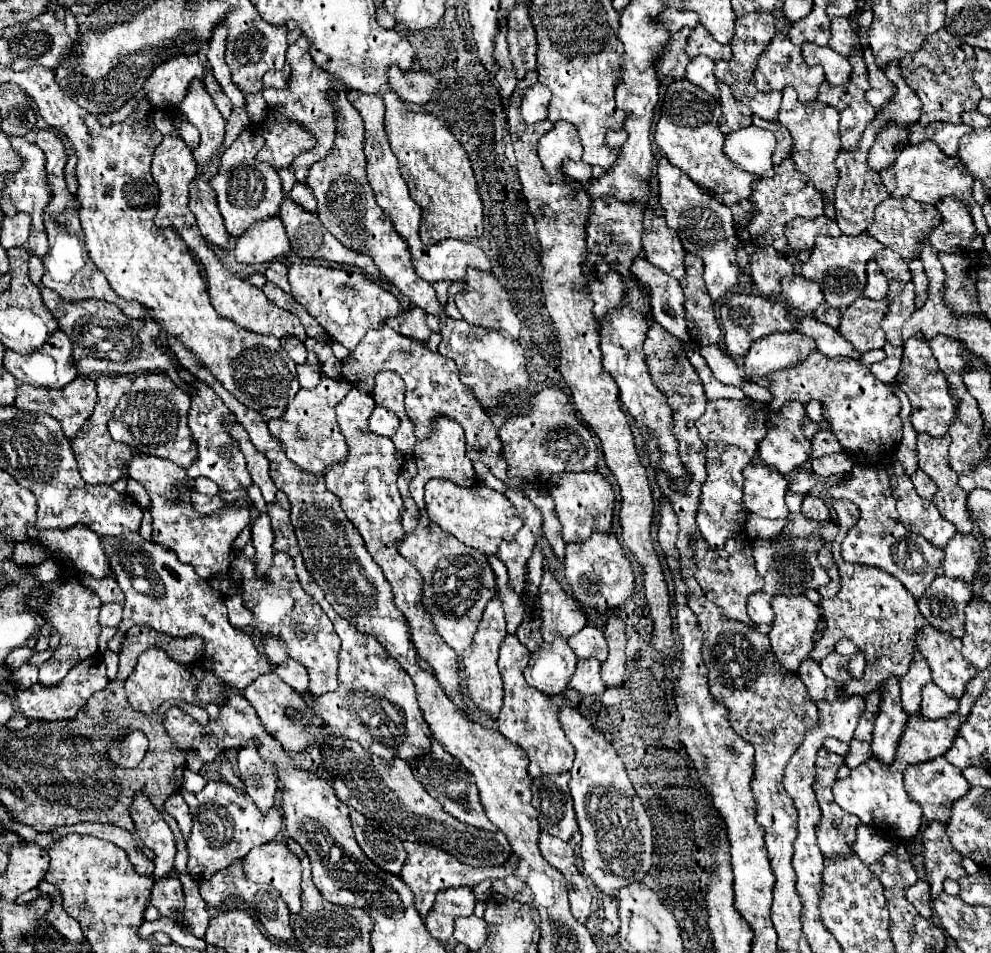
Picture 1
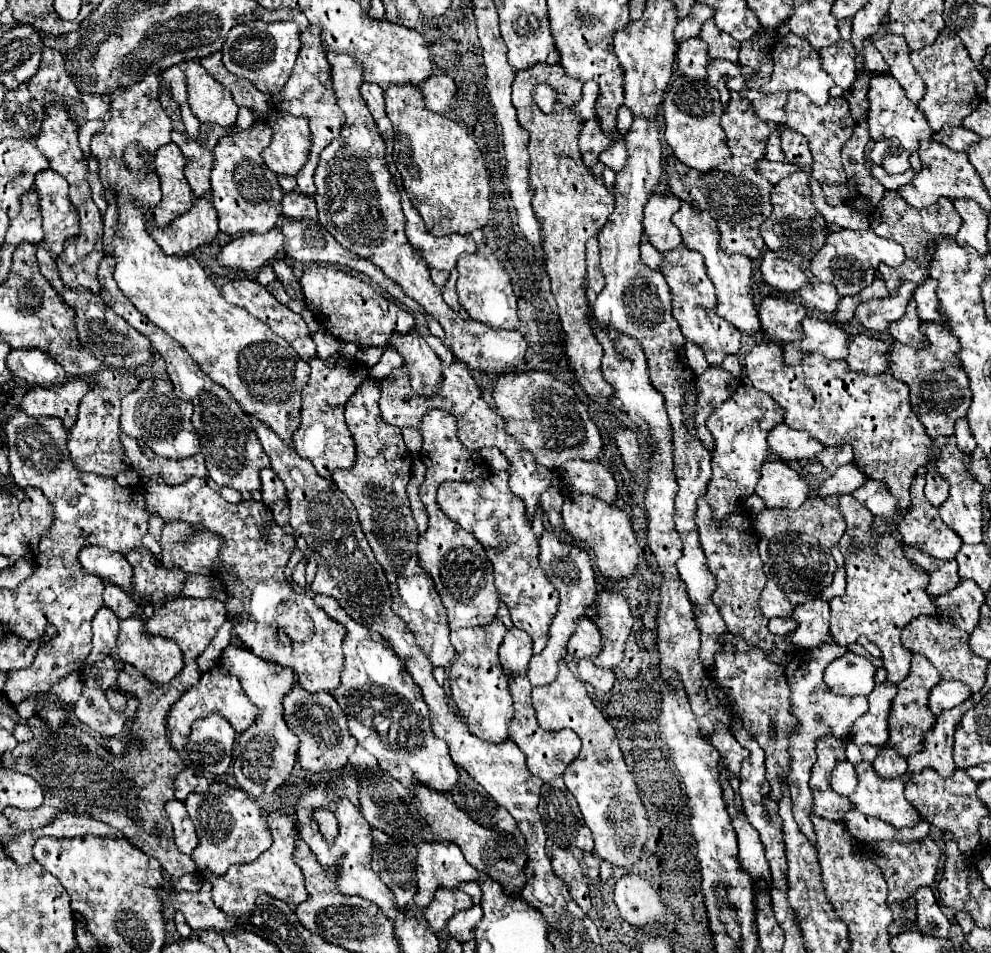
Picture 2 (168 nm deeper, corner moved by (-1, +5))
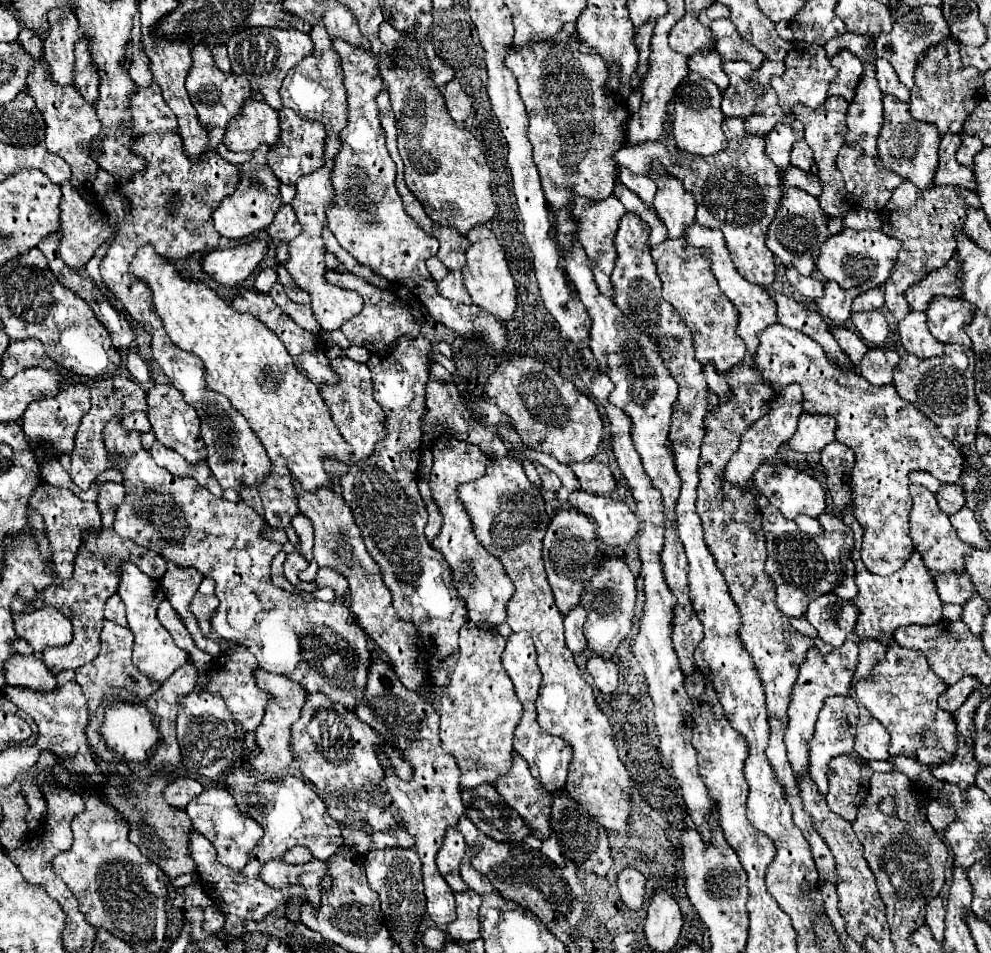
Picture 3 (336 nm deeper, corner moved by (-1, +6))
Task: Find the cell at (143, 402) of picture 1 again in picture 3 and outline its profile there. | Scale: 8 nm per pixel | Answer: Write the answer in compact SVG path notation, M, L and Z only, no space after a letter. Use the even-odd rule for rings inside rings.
M154 385L148 393L148 419L152 423L152 431L156 433L156 439L180 453L190 465L196 465L200 461L206 461L206 443L200 437L200 419L190 403L184 401L182 393L170 385Z

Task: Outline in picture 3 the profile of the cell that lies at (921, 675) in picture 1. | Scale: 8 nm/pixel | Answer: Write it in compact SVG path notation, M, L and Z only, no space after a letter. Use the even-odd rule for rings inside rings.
M896 643L888 645L886 657L874 667L870 677L856 683L858 701L888 729L892 737L890 755L910 757L928 769L952 763L956 755L956 721L952 713L938 707L938 697L944 691L946 683L928 667L926 657L916 649L904 649Z

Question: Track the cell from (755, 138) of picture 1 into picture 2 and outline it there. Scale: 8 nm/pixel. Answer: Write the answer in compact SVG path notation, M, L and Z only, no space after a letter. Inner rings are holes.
M772 132L770 138L766 140L766 160L776 160L776 162L784 162L784 152L780 146L780 138L778 132Z

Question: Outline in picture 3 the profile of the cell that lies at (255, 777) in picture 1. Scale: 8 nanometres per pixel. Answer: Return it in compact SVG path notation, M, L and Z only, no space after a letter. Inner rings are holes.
M258 669L258 687L270 691L272 699L270 699L270 705L266 707L266 715L264 715L260 727L256 729L256 741L262 749L262 753L258 753L258 755L248 753L248 763L250 763L250 771L258 773L258 777L272 779L270 775L274 775L274 777L282 775L294 759L290 753L290 725L294 721L298 721L298 717L300 717L300 709L306 701L306 691L300 685L294 685L294 681L290 681L288 677L278 677L276 673L266 673L262 669Z

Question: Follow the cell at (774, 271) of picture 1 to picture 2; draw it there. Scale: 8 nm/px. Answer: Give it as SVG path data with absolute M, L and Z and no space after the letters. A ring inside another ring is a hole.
M774 250L764 252L762 262L760 262L760 272L766 284L782 292L794 292L810 282L810 278L798 266L780 258L778 252Z

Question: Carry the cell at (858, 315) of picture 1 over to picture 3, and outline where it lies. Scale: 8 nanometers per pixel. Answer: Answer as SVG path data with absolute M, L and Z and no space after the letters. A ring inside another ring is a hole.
M954 253L946 267L926 275L918 285L908 289L906 299L914 311L926 311L928 303L934 297L960 297L962 295L962 281L958 279L958 269L962 261L958 253Z

